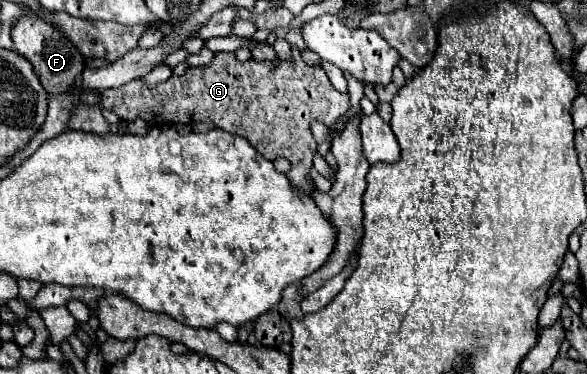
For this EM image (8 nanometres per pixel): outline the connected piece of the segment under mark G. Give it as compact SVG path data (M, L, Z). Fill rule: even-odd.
M292 46L290 60L276 58L272 62L236 62L234 54L216 52L208 66L190 66L184 76L172 76L152 88L144 86L140 80L132 80L120 88L104 90L100 100L104 108L114 110L116 116L126 122L142 118L150 126L174 126L210 120L216 128L250 140L268 160L290 160L292 168L286 172L286 178L296 190L308 196L312 196L316 188L310 170L318 148L310 124L320 120L332 128L350 108L348 94L332 88L322 66L306 64L296 46Z

